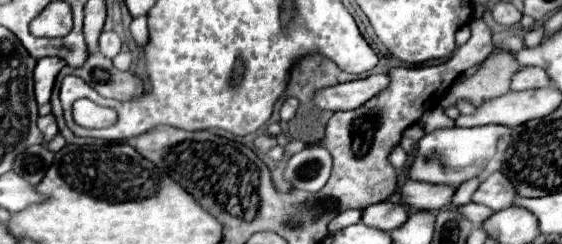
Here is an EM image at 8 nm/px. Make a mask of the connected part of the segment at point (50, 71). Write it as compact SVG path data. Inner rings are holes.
M42 58L38 60L34 68L34 90L36 90L36 102L46 104L52 94L52 86L56 80L56 74L64 68L64 62L58 58Z

